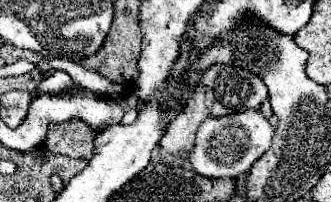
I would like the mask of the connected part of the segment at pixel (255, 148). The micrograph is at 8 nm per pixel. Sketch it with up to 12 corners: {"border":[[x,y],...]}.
{"border":[[260,111],[206,119],[188,159],[204,177],[234,179],[270,149]]}

